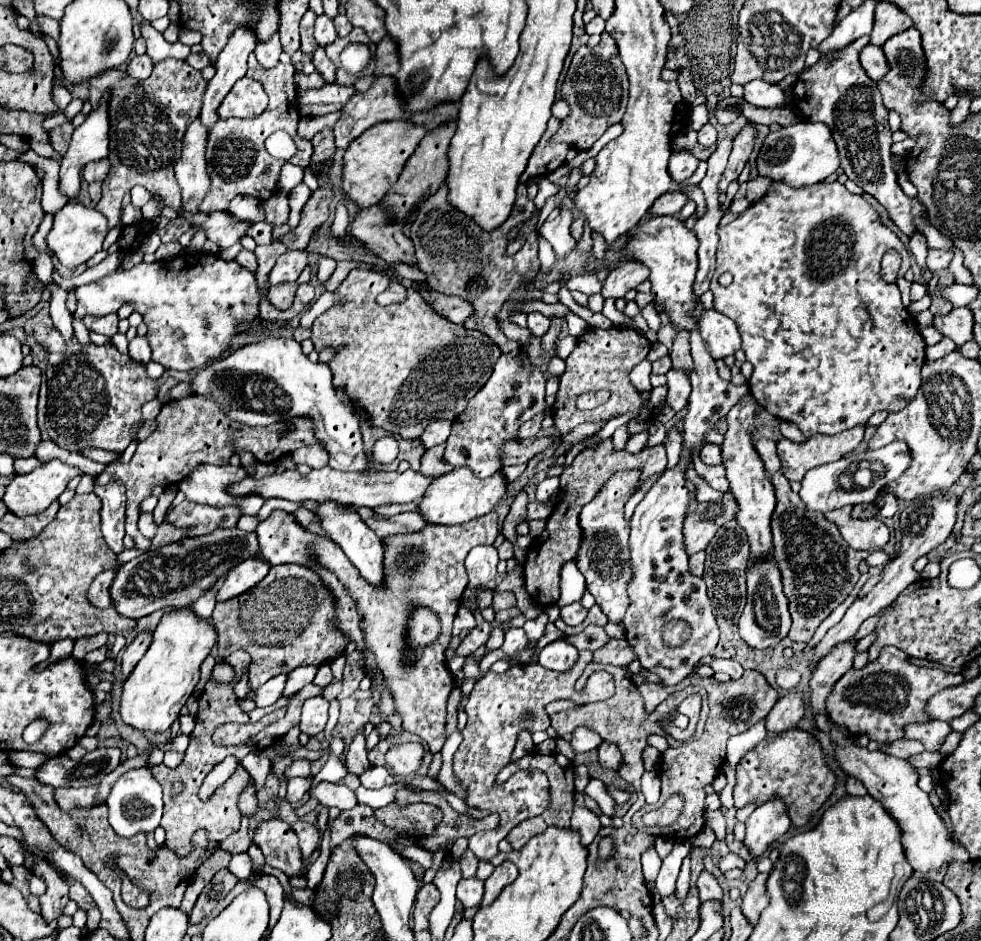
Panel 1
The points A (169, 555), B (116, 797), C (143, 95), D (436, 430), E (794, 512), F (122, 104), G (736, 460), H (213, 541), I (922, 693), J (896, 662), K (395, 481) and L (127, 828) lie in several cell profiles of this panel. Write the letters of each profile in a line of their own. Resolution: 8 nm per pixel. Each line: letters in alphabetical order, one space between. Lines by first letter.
A H
B L
C F
D
E
G
I J
K

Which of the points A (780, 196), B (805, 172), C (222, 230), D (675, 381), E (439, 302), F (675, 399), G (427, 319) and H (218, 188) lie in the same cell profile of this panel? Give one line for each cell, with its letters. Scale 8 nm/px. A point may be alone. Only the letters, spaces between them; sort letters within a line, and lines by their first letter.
A
B
C
D F
E
G
H

